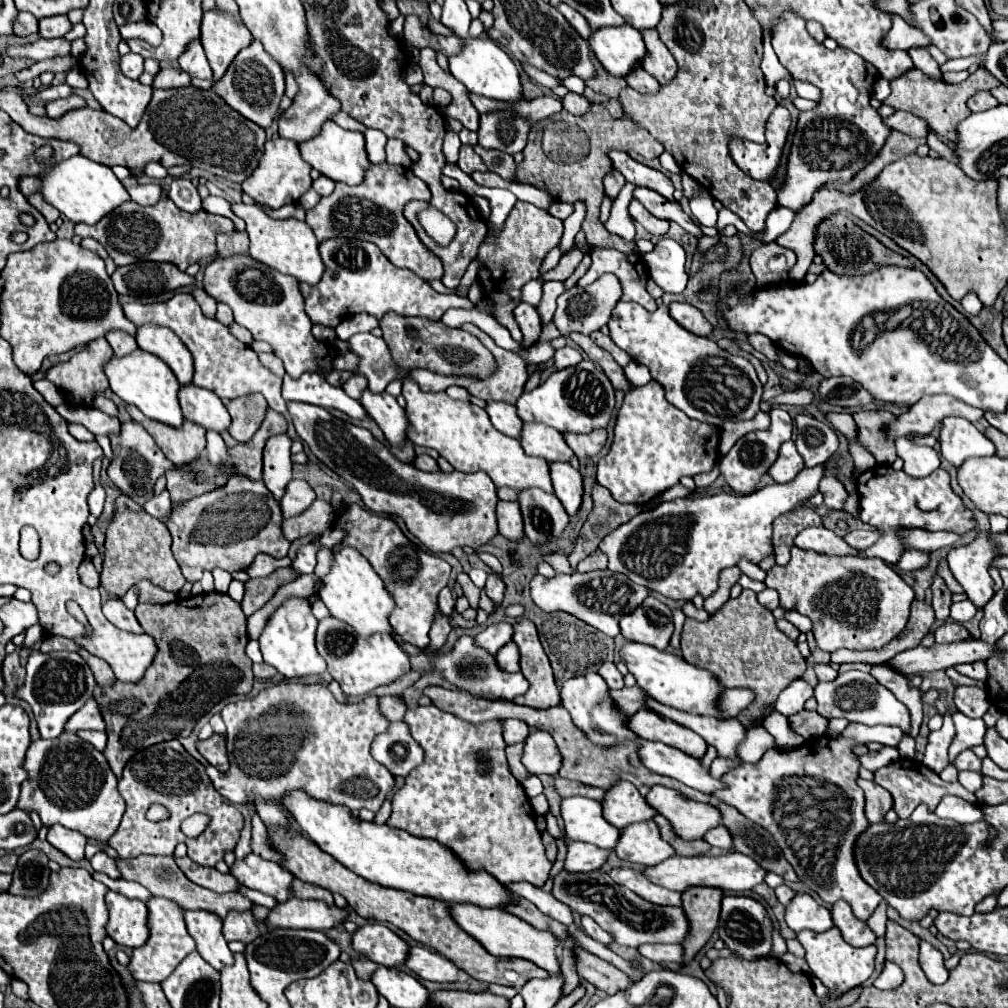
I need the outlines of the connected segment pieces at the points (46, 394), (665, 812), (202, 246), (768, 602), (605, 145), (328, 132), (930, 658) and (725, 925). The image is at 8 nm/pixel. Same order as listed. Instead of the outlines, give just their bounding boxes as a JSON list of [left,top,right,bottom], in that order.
[[32,380,65,406],[645,787,723,841],[75,191,235,271],[757,589,779,611],[517,105,665,253],[299,121,371,185],[893,639,997,677],[719,895,771,959]]

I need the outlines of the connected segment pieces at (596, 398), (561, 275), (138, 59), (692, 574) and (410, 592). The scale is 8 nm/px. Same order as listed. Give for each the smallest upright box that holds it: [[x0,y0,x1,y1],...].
[[517,359,615,433],[543,249,585,281],[119,53,143,79],[599,457,841,601],[335,503,451,647]]

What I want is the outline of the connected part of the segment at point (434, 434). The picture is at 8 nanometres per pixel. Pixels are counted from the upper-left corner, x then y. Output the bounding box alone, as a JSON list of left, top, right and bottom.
[403,379,553,493]

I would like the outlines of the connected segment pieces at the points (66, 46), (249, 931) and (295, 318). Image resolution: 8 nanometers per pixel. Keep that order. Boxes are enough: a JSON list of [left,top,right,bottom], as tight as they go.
[[9,39,71,61],[223,911,259,943],[205,255,337,379]]

